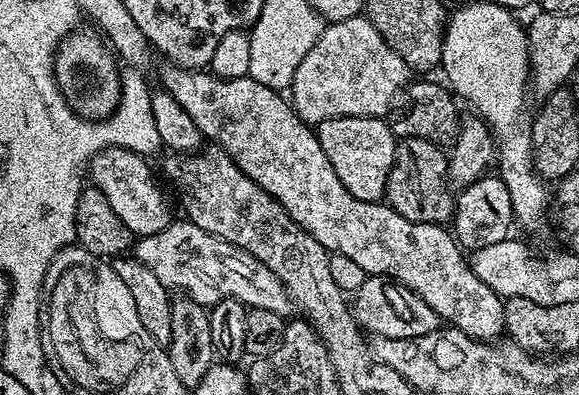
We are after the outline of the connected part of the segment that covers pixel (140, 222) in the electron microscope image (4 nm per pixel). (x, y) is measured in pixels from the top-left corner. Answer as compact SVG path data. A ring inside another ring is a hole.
M112 146L100 150L91 163L92 185L96 186L99 192L103 192L103 196L107 196L119 220L123 220L123 224L127 224L127 228L131 228L135 236L163 232L163 228L167 228L175 218L175 214L169 211L169 202L165 199L152 168L145 162L148 161L142 155L127 148Z

